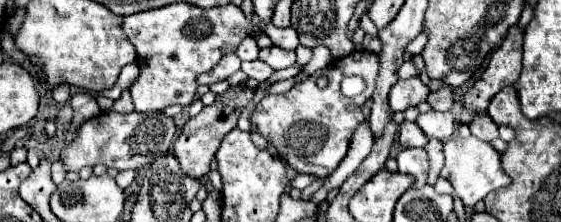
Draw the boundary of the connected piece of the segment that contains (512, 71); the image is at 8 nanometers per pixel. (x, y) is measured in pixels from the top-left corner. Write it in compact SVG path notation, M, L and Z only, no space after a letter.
M517 25L509 27L507 39L503 45L491 55L489 67L479 77L479 81L463 95L461 105L469 113L485 113L491 97L503 85L515 85L521 73L521 45L523 33Z

